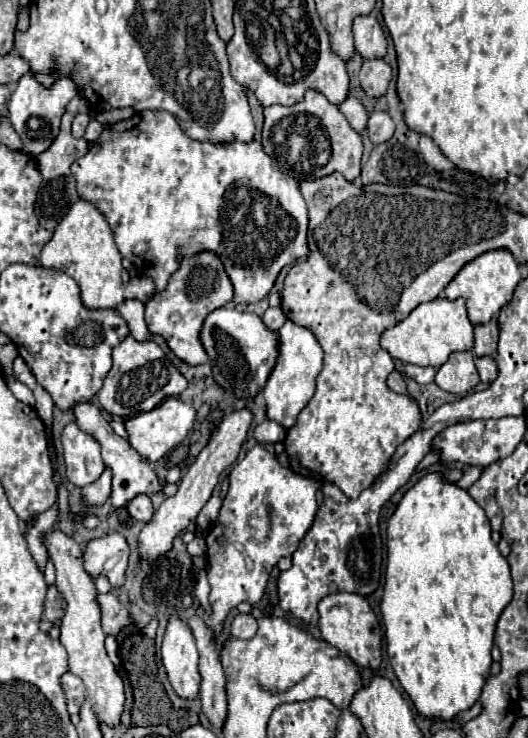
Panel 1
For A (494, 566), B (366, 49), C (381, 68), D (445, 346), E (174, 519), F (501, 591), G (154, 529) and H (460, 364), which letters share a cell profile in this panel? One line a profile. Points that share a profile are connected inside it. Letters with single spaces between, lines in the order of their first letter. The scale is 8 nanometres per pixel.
A F
B
C
D
E G
H

